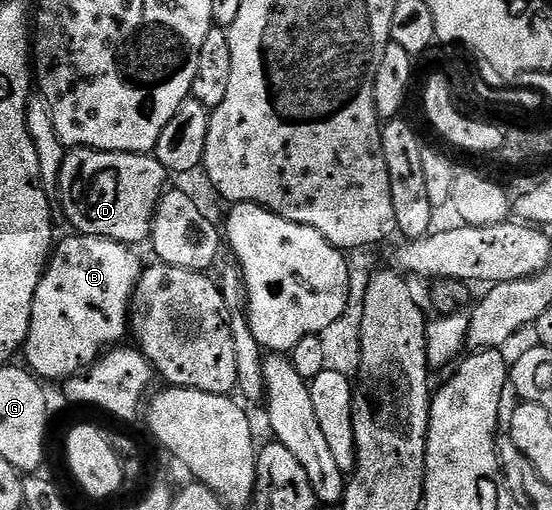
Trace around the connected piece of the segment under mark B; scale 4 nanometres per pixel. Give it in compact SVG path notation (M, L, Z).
M72 235L73 237L65 237L56 242L55 248L45 266L45 272L41 275L41 282L35 291L35 299L31 307L31 323L27 331L27 339L23 346L23 357L25 353L24 364L38 378L44 379L46 382L58 381L64 382L70 377L77 376L78 373L89 368L102 353L106 352L107 347L116 346L118 343L124 342L125 332L128 334L131 329L131 306L133 303L133 293L137 290L137 281L141 278L143 272L143 264L136 257L134 250L130 246L124 245L122 241L112 241L110 237L87 237L84 235Z

